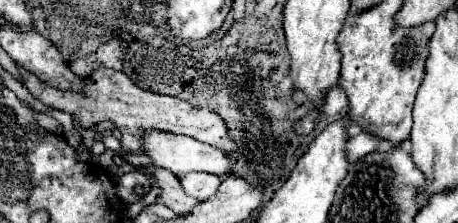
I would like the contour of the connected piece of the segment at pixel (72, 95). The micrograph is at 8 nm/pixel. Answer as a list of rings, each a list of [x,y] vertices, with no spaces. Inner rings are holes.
[[[98,68],[94,74],[88,78],[88,84],[84,92],[62,92],[54,90],[48,84],[40,82],[36,76],[28,74],[22,70],[24,76],[24,86],[40,98],[44,104],[70,112],[76,120],[80,120],[82,128],[90,128],[92,124],[98,122],[112,122],[118,126],[121,133],[120,155],[134,154],[142,150],[142,140],[146,130],[160,130],[160,132],[174,132],[174,134],[184,134],[194,140],[212,144],[228,154],[234,154],[238,150],[234,138],[230,136],[224,120],[208,110],[208,108],[196,108],[189,102],[174,98],[174,96],[160,96],[154,92],[146,92],[140,86],[136,86],[126,74],[110,70],[110,68]]]

